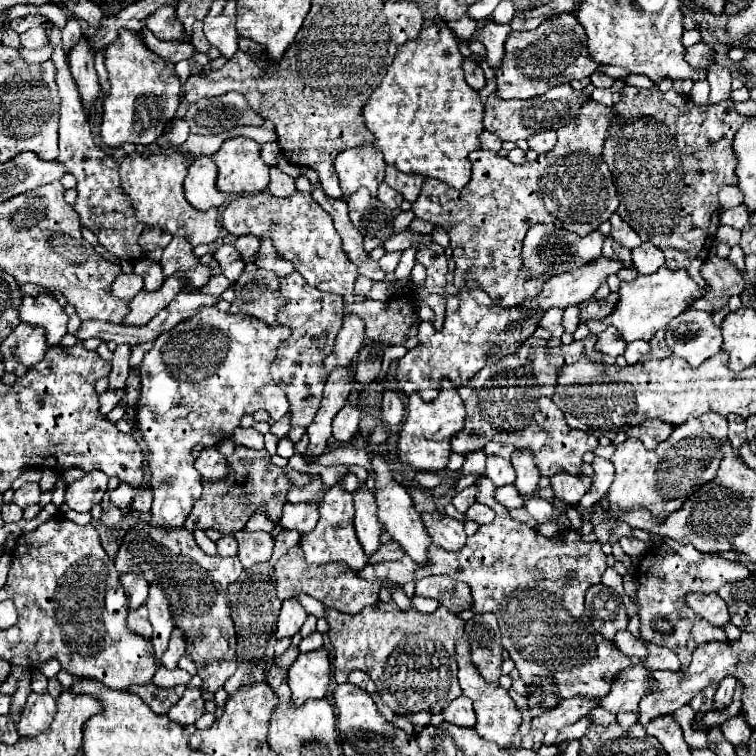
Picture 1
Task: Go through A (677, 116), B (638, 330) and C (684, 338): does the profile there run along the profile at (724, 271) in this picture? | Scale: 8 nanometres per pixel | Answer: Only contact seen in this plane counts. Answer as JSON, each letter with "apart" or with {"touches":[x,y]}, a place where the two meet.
{"A":{"touches":[700,269]},"B":{"touches":[702,296]},"C":{"touches":[701,309]}}

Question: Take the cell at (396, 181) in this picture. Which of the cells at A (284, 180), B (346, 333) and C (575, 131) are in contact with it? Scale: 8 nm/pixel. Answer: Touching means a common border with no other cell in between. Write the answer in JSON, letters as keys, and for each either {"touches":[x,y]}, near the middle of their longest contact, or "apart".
{"A":"apart","B":"apart","C":{"touches":[420,190]}}

